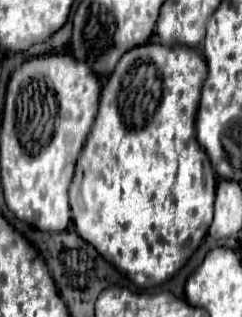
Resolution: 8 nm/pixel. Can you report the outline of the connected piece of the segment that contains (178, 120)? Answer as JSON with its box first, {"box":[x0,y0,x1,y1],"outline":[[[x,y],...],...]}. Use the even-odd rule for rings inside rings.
{"box":[69,41,217,287],"outline":[[[149,41],[129,49],[119,59],[101,91],[99,113],[75,165],[75,175],[69,187],[75,229],[137,287],[157,287],[171,279],[197,251],[211,225],[211,203],[215,199],[217,177],[207,153],[195,139],[195,111],[205,79],[207,63],[191,47],[165,47],[157,41]],[[135,63],[151,63],[151,67],[159,71],[159,83],[163,83],[159,103],[155,103],[151,111],[147,111],[147,107],[135,107],[131,99],[123,99],[123,83],[131,79]]]}

